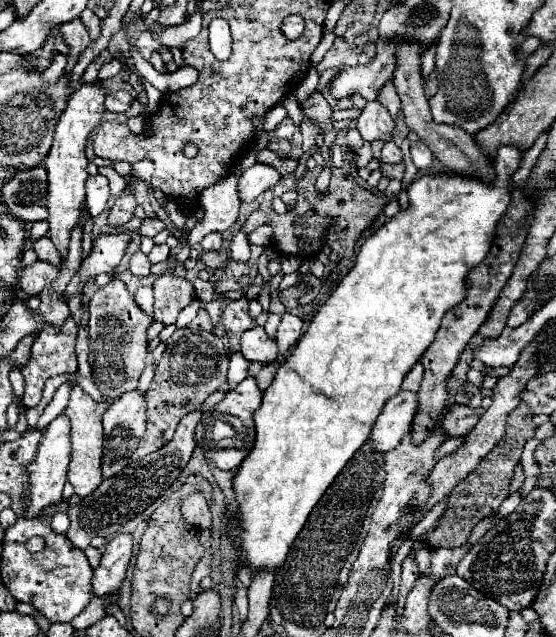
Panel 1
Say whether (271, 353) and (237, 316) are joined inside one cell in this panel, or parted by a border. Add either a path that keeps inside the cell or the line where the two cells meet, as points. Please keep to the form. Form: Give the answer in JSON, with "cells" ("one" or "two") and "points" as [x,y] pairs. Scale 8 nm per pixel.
{"cells":"two","points":[[240,350],[241,335],[245,331],[248,331],[249,329],[252,329],[254,326],[257,325]]}

